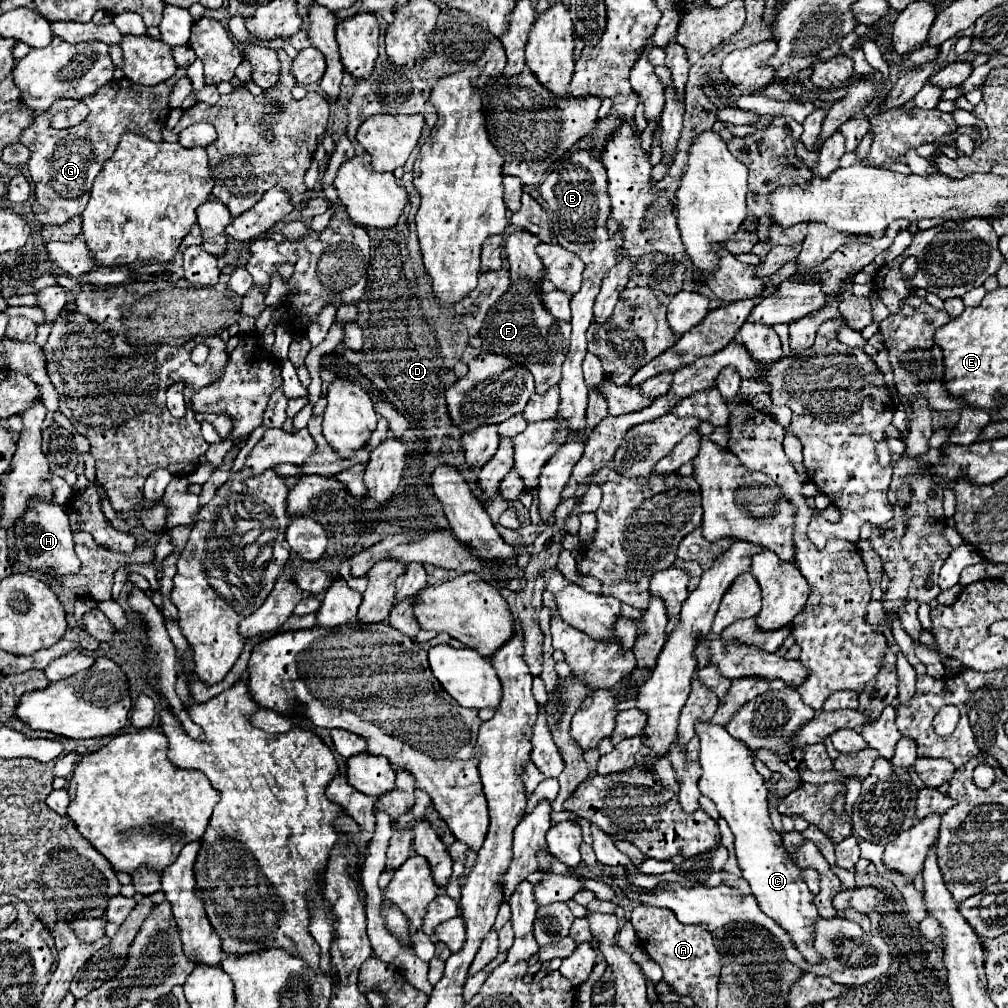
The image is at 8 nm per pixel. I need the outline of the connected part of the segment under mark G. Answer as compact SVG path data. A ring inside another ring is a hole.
M129 78L111 80L105 86L101 86L99 92L95 92L95 96L87 96L85 104L89 106L89 116L73 128L57 130L51 126L51 118L59 110L71 108L71 102L67 100L65 102L61 100L59 104L55 104L55 108L49 108L47 112L37 114L33 118L31 126L27 126L21 132L19 142L31 152L27 166L35 182L33 212L41 226L65 224L69 218L85 210L93 180L115 152L119 136L123 132L143 134L153 142L161 142L161 130L171 112L169 106L171 90L173 90L171 80L161 82L157 86L141 86L131 82Z

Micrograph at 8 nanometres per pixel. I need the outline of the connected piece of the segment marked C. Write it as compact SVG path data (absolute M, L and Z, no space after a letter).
M697 722L695 724L695 734L701 742L701 748L699 748L699 764L701 764L701 778L699 778L699 790L701 794L709 796L715 804L717 804L717 810L719 814L727 820L733 836L735 836L735 854L737 854L737 862L739 862L739 868L743 870L743 878L749 882L751 886L751 894L755 894L761 910L769 916L769 918L775 918L779 926L783 926L789 934L791 934L791 940L795 942L795 946L799 948L799 952L803 954L805 960L809 962L819 962L821 956L817 952L813 952L813 922L817 920L817 908L813 906L813 894L809 892L807 884L803 882L801 878L801 870L799 866L791 860L791 856L787 854L787 850L783 848L781 844L781 836L773 830L773 824L771 824L771 818L769 818L769 810L767 810L767 786L765 786L765 780L761 778L761 774L755 770L753 766L753 756L751 756L751 750L735 740L723 726L719 724L711 724L711 722Z

